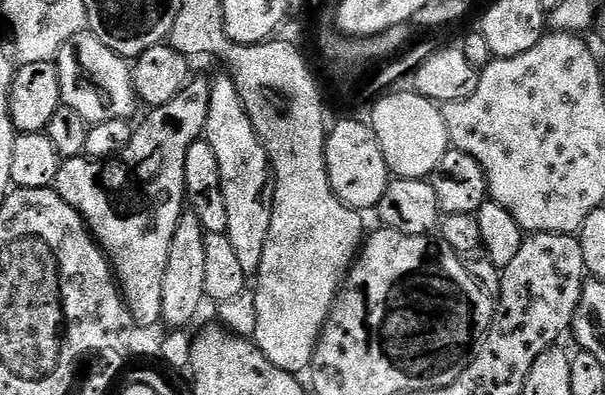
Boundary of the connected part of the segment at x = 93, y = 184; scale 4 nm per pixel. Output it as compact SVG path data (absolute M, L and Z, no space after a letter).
M191 78L183 91L172 101L153 108L150 116L134 127L132 141L122 150L120 161L95 161L85 157L61 160L54 190L86 221L94 242L110 261L126 311L132 313L135 328L159 326L162 320L160 300L164 285L164 269L168 269L168 249L172 249L172 233L180 221L186 203L184 157L197 139L203 138L208 121L211 80Z

